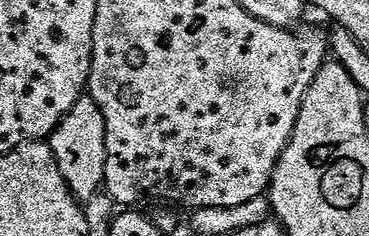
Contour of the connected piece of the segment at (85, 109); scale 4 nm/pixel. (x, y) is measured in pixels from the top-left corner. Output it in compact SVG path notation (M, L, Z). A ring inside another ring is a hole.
M83 95L51 133L48 144L74 196L80 201L97 196L105 184L107 165L106 124L99 105L90 96Z

